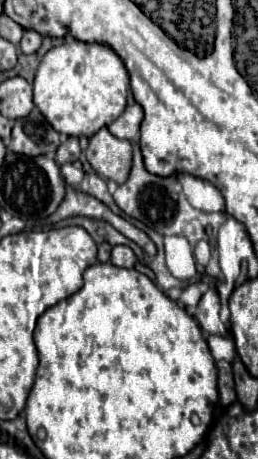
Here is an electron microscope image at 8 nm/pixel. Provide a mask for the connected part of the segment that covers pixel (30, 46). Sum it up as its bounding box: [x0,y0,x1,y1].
[19,30,43,54]

